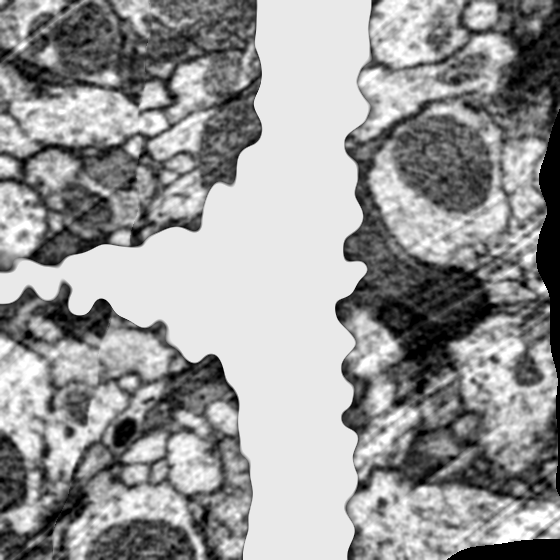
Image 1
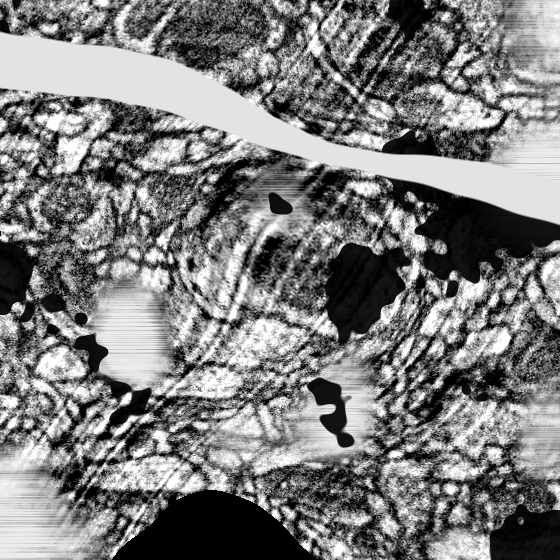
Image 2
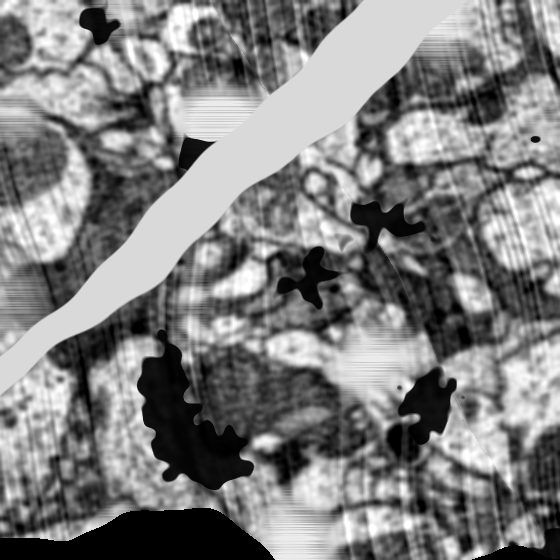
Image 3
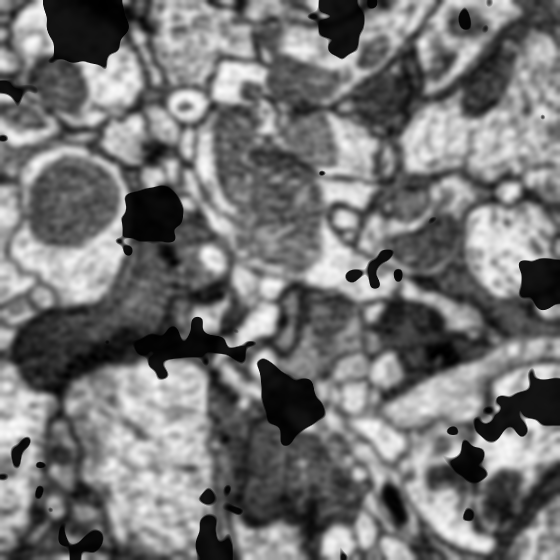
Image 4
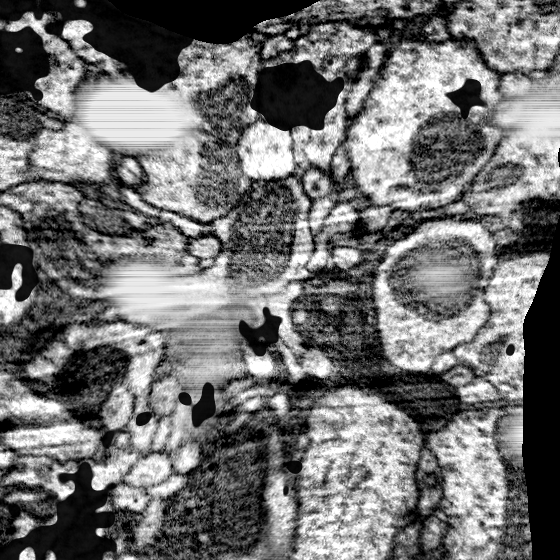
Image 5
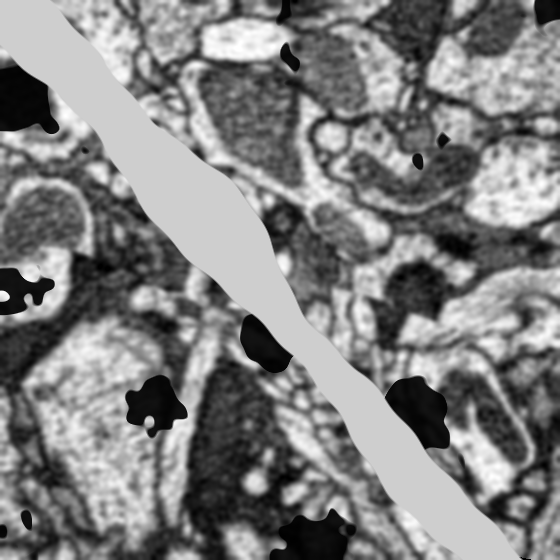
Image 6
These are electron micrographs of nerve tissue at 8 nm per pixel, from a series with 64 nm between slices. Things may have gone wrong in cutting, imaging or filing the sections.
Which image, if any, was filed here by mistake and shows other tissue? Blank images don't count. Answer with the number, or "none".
2

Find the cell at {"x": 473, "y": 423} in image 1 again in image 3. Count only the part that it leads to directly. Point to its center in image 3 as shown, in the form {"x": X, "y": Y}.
{"x": 66, "y": 467}

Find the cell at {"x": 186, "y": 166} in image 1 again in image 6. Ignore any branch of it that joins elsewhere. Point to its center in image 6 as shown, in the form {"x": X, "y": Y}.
{"x": 331, "y": 137}

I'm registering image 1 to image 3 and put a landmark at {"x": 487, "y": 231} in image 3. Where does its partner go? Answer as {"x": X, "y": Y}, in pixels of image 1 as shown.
{"x": 37, "y": 227}

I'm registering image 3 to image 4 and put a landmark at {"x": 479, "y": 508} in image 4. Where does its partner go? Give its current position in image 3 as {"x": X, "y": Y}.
{"x": 533, "y": 471}

